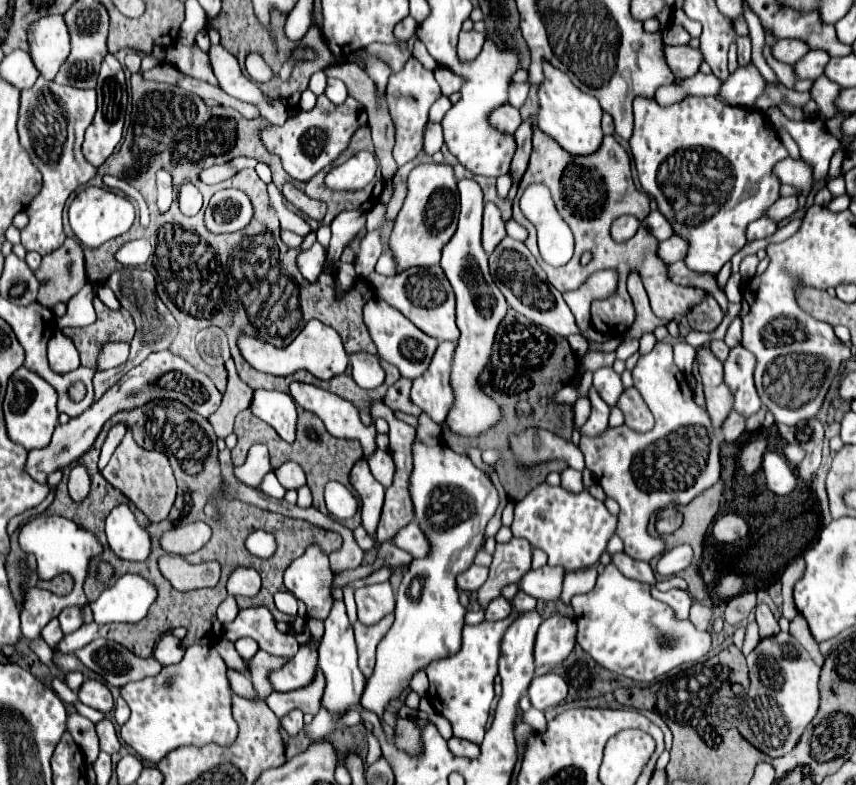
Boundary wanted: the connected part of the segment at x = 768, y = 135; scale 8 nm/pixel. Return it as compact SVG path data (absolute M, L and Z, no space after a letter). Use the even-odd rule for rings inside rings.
M691 95L691 99L683 99L679 103L673 103L671 107L659 107L659 103L655 103L653 97L635 97L635 101L633 101L633 113L635 113L635 129L633 129L633 137L631 137L629 145L631 145L633 161L635 161L635 167L637 167L637 173L639 173L639 183L643 187L643 191L647 195L651 195L659 203L659 211L673 225L675 233L689 241L689 253L685 257L685 263L693 271L699 271L699 273L719 273L719 269L747 243L747 235L745 235L747 233L747 225L751 221L755 221L755 219L763 217L767 213L767 209L779 199L779 187L781 187L781 195L795 195L797 193L795 187L781 185L779 183L779 177L773 173L775 163L783 161L789 155L789 151L785 149L785 145L781 143L779 135L775 133L775 129L767 121L765 113L759 111L759 109L731 107L731 105L723 105L715 97L693 97Z

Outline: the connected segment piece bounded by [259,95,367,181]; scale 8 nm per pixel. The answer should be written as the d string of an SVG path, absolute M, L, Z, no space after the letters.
M325 95L317 97L317 105L311 111L299 111L295 117L289 117L283 127L263 127L259 131L259 139L267 147L269 153L279 155L283 161L283 169L297 181L309 181L323 167L331 165L339 153L349 145L355 129L367 121L367 111L353 97L347 97L345 103L335 105Z

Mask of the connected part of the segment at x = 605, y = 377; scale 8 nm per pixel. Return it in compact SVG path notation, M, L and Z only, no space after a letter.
M597 369L593 375L593 387L599 391L601 399L609 407L615 407L619 401L619 395L623 393L621 377L613 369Z

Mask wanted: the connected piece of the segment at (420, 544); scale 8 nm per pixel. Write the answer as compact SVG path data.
M413 521L413 523L409 523L407 527L403 527L397 535L395 535L395 539L393 539L393 543L397 545L397 547L401 547L401 549L405 549L405 551L409 551L411 555L415 555L417 559L421 559L423 555L427 555L427 551L431 551L429 547L429 543L427 543L427 537L423 535L423 531L419 531L419 525Z

